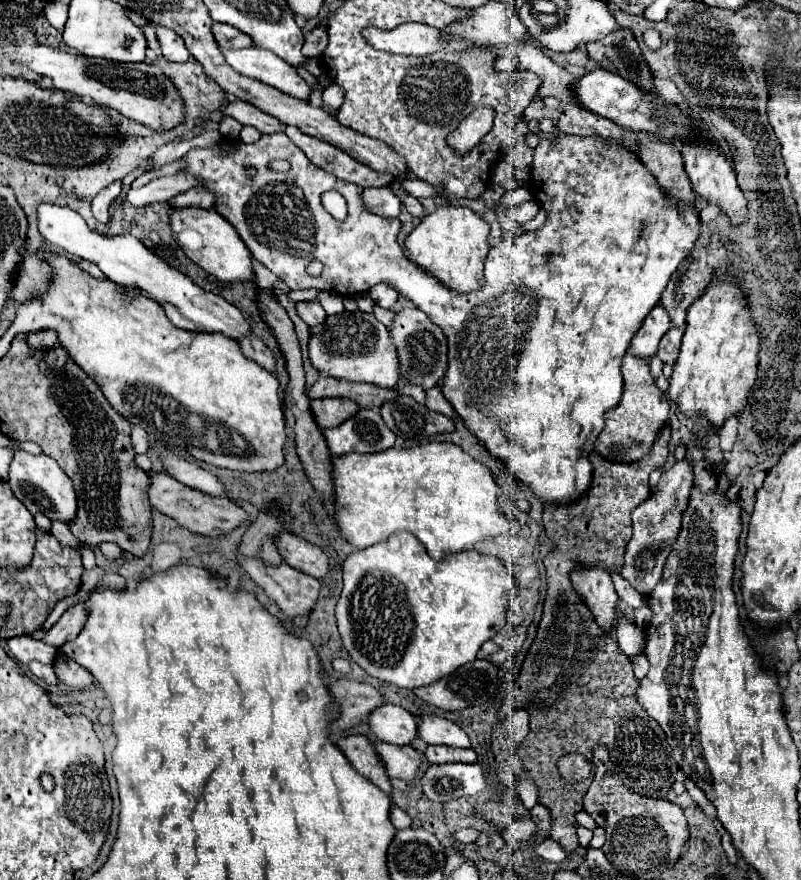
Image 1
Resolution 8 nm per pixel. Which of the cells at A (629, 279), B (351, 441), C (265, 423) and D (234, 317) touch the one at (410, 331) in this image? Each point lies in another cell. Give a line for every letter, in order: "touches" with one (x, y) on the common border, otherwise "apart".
A: touches (445, 338)
B: apart
C: apart
D: apart

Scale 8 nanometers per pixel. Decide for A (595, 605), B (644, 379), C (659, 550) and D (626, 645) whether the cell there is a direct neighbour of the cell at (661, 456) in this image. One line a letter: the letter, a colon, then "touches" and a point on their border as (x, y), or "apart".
A: touches (584, 599)
B: touches (636, 459)
C: touches (632, 527)
D: touches (621, 650)

